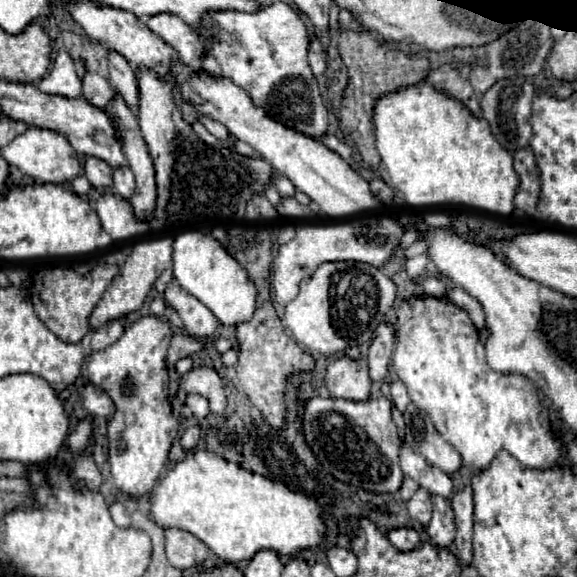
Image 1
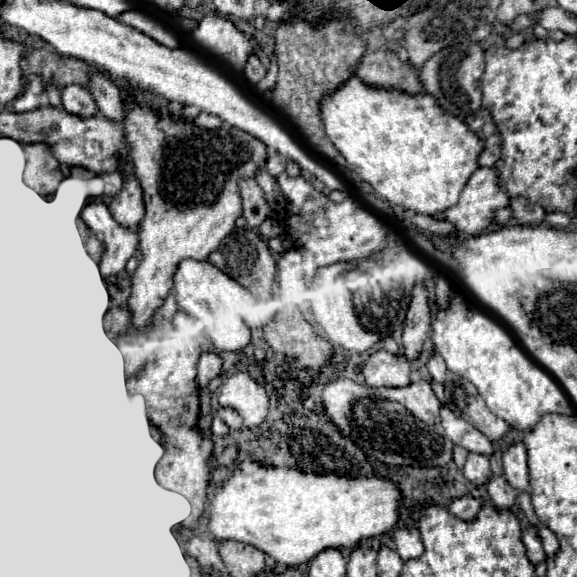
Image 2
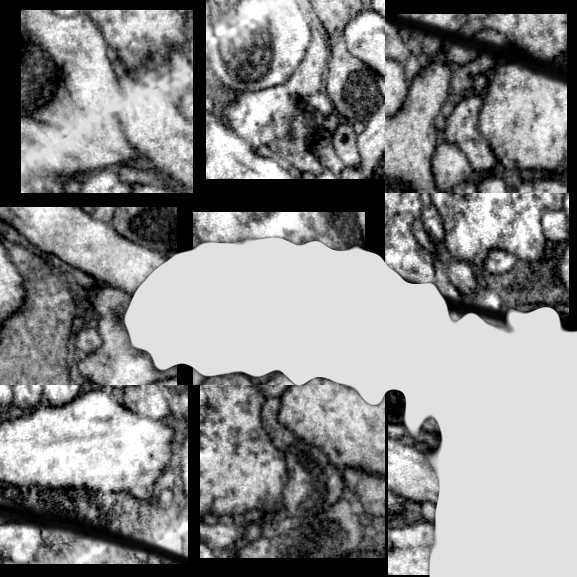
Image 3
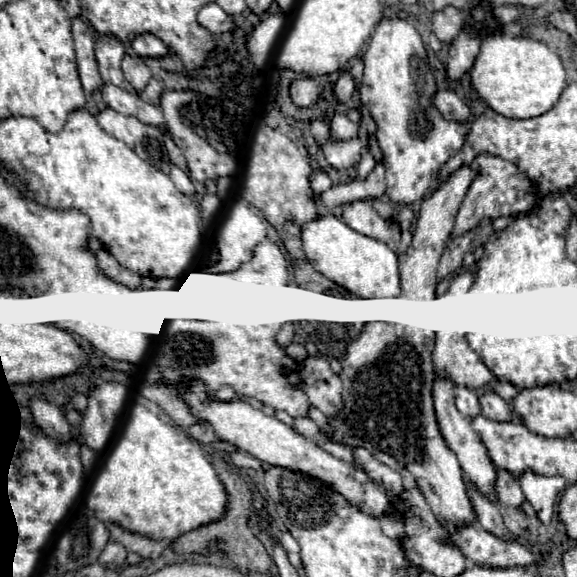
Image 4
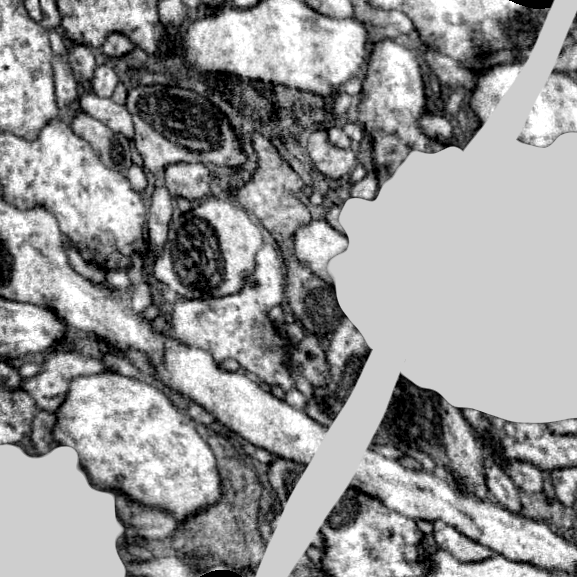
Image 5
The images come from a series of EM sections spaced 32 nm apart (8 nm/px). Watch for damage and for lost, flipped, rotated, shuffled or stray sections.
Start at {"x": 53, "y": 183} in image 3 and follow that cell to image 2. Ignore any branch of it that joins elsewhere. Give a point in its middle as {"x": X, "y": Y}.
{"x": 530, "y": 213}

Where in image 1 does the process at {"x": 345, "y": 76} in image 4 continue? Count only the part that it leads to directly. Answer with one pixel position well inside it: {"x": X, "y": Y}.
{"x": 189, "y": 440}

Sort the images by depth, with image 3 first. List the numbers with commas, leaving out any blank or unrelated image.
3, 2, 5, 1, 4

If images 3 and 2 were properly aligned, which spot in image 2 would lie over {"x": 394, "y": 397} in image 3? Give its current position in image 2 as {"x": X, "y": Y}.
{"x": 198, "y": 155}

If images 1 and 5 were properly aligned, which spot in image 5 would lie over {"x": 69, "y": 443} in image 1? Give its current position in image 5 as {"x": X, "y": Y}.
{"x": 466, "y": 86}

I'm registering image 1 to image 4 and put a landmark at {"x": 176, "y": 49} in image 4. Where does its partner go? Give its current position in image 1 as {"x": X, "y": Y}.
{"x": 379, "y": 533}

